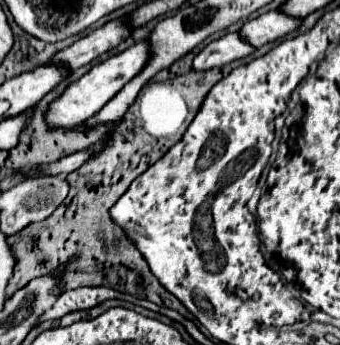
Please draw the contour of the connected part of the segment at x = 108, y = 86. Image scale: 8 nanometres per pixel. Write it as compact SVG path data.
M140 41L132 47L128 47L126 51L108 57L106 61L94 65L84 77L80 77L76 83L72 83L66 93L56 99L50 105L50 111L46 113L46 121L50 123L50 127L74 127L86 119L90 119L92 115L96 115L130 79L134 79L134 75L138 75L138 71L142 71L142 67L146 67L150 59L150 41Z

